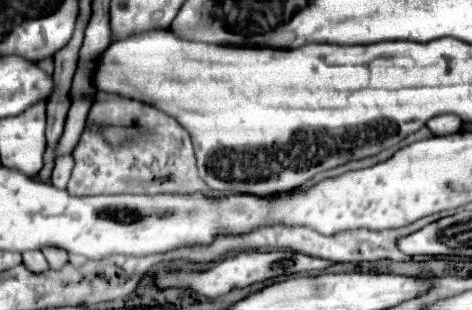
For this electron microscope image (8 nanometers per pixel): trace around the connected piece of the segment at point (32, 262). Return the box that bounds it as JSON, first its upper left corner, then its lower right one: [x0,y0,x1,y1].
[22,252,48,272]

